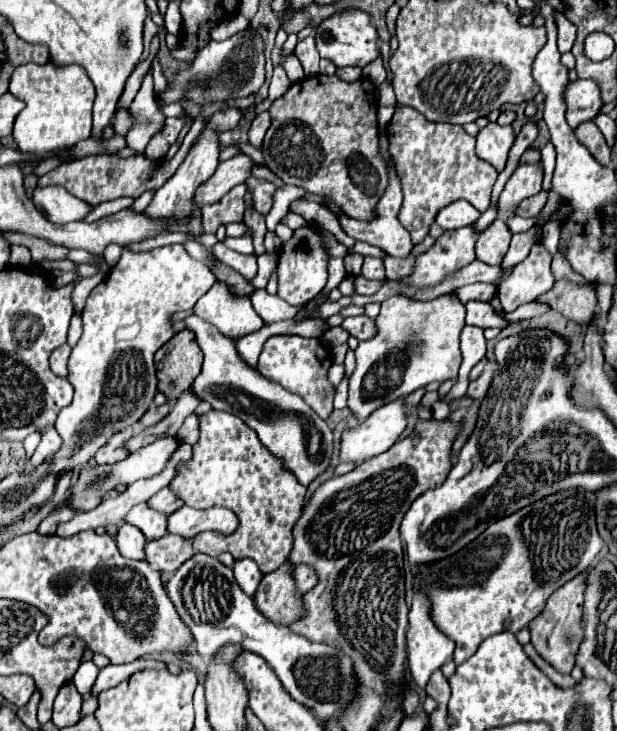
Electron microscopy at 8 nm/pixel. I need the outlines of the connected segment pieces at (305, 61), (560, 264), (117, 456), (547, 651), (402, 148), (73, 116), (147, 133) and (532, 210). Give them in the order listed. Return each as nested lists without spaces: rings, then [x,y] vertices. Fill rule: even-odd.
[[[309,35],[307,39],[303,39],[301,43],[297,43],[295,47],[295,55],[303,65],[305,75],[317,75],[319,73],[319,51],[315,47],[315,37]]]
[[[560,242],[558,245],[558,251],[553,256],[551,263],[551,270],[556,282],[561,279],[566,279],[573,283],[587,283],[581,275],[572,270],[568,261],[560,251],[561,247],[562,243]]]
[[[129,427],[129,429],[121,431],[121,433],[117,433],[115,437],[111,437],[111,441],[103,449],[97,451],[95,461],[99,465],[113,465],[113,463],[125,459],[129,455],[129,451],[125,449],[125,443],[131,439],[131,435],[133,435],[133,429]]]
[[[585,573],[577,575],[575,579],[571,579],[563,587],[559,587],[549,597],[543,613],[537,615],[529,623],[531,643],[533,643],[535,651],[561,673],[571,673],[571,669],[575,667],[575,653],[577,653],[577,647],[581,645],[581,639],[583,639],[583,631],[585,631],[585,623],[583,623],[583,591],[585,591]]]
[[[405,107],[403,111],[395,111],[387,127],[387,139],[403,189],[399,221],[411,233],[413,243],[421,243],[429,233],[429,227],[435,223],[437,211],[457,199],[469,201],[479,211],[489,207],[497,171],[477,157],[475,139],[469,137],[461,125],[431,123],[415,109]]]
[[[53,61],[45,65],[19,65],[9,81],[9,93],[25,101],[25,109],[17,115],[13,137],[23,153],[47,155],[59,147],[73,147],[91,137],[91,107],[95,87],[83,67],[57,67]]]
[[[151,71],[145,75],[145,79],[141,83],[139,93],[129,107],[129,115],[133,119],[133,125],[125,135],[127,147],[135,149],[137,153],[145,153],[145,147],[151,141],[151,137],[165,123],[165,115],[159,111],[159,107],[155,105],[155,99],[153,99],[153,75],[151,75]]]
[[[539,191],[537,195],[533,195],[529,199],[523,199],[521,205],[517,207],[515,215],[519,215],[519,217],[537,217],[539,211],[543,209],[545,201],[547,201],[547,191]]]

